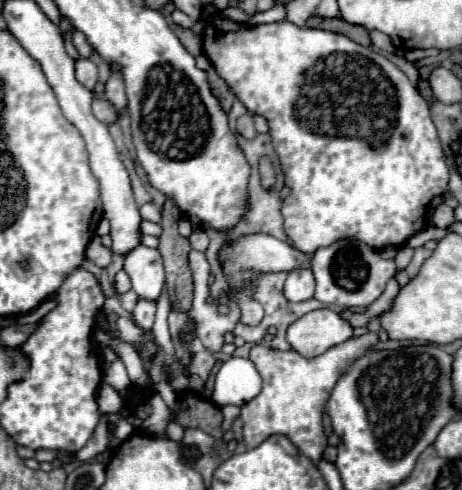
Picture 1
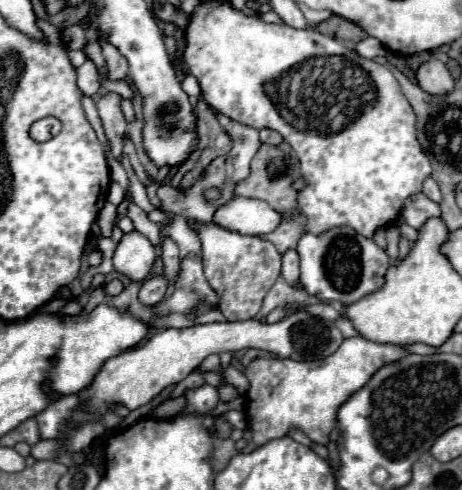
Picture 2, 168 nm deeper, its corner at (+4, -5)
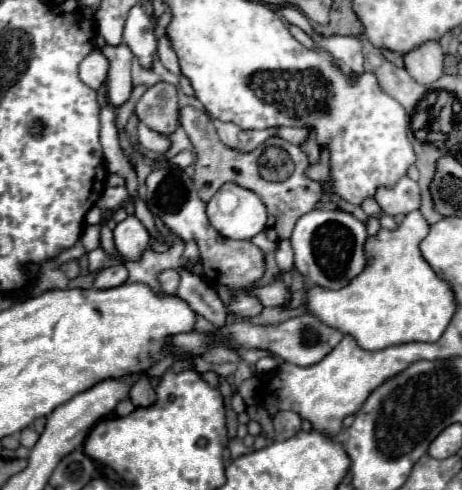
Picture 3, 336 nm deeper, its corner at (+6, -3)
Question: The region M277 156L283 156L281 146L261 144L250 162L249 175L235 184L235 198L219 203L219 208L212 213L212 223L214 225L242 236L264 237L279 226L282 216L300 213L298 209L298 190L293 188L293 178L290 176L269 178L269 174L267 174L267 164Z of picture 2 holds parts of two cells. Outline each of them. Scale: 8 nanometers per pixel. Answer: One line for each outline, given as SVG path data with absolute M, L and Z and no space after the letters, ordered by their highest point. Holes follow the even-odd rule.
M262 143L250 162L250 173L246 178L237 182L234 187L237 196L257 198L267 202L273 210L284 215L300 213L298 209L298 190L293 188L293 178L269 178L267 164L283 156L281 146Z
M237 195L219 203L219 208L212 213L214 225L242 236L264 237L273 232L281 221L282 214L273 210L267 202Z

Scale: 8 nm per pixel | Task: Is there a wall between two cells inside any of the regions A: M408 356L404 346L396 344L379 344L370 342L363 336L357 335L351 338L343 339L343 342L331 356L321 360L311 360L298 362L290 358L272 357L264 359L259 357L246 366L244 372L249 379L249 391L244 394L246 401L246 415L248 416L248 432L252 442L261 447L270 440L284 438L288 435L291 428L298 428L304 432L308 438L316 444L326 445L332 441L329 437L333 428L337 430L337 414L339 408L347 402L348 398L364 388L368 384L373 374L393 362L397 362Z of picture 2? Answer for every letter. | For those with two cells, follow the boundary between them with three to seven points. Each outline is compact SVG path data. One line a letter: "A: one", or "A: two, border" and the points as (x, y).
A: one

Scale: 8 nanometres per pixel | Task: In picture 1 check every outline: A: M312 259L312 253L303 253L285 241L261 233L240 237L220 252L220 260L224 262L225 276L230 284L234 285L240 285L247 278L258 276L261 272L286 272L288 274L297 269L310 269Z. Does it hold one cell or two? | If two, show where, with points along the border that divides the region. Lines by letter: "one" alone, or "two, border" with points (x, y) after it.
A: one

